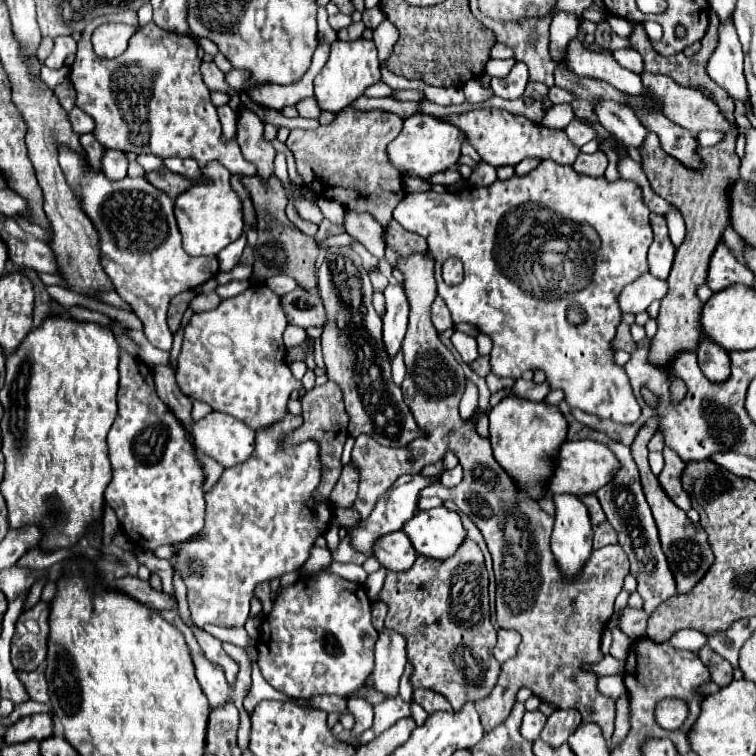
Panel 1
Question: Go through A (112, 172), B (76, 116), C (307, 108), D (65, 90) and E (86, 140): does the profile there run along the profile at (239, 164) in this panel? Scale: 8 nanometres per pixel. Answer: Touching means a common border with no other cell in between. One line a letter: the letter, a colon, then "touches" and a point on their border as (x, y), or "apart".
A: touches (115, 149)
B: touches (87, 115)
C: apart
D: touches (74, 90)
E: touches (98, 141)

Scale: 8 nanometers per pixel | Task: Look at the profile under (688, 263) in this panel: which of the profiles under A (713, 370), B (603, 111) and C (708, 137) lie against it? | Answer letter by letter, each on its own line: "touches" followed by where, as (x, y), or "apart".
A: touches (698, 341)
B: touches (643, 140)
C: touches (714, 144)

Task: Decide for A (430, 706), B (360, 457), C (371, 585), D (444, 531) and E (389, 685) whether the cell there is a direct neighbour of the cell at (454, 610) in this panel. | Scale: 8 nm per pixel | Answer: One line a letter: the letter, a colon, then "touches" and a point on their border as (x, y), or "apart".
A: touches (439, 693)
B: touches (493, 686)
C: touches (382, 586)
D: touches (448, 557)
E: touches (401, 635)

